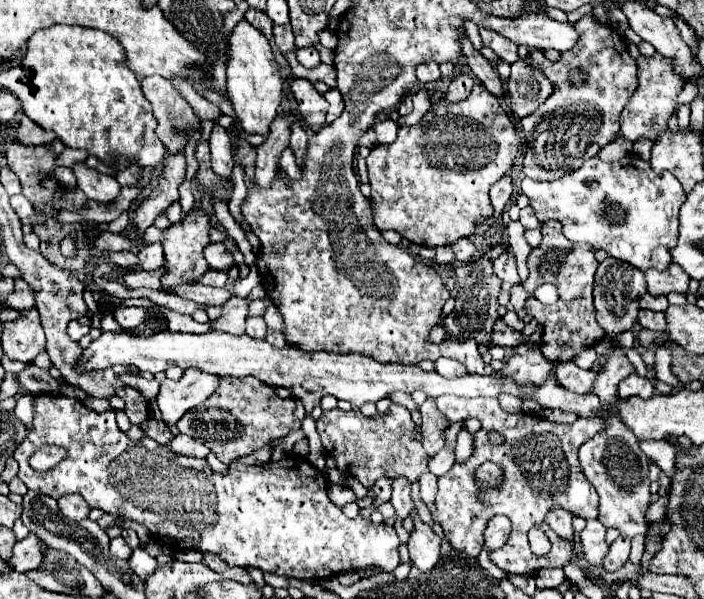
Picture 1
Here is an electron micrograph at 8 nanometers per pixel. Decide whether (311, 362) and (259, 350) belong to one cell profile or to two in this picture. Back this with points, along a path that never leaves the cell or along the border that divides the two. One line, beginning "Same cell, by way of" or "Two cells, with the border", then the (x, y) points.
Same cell, by way of (285, 360)

